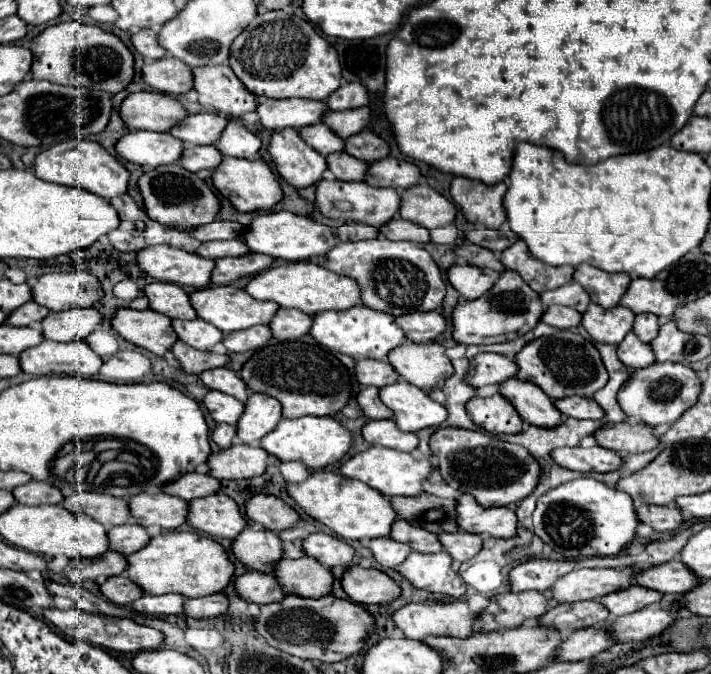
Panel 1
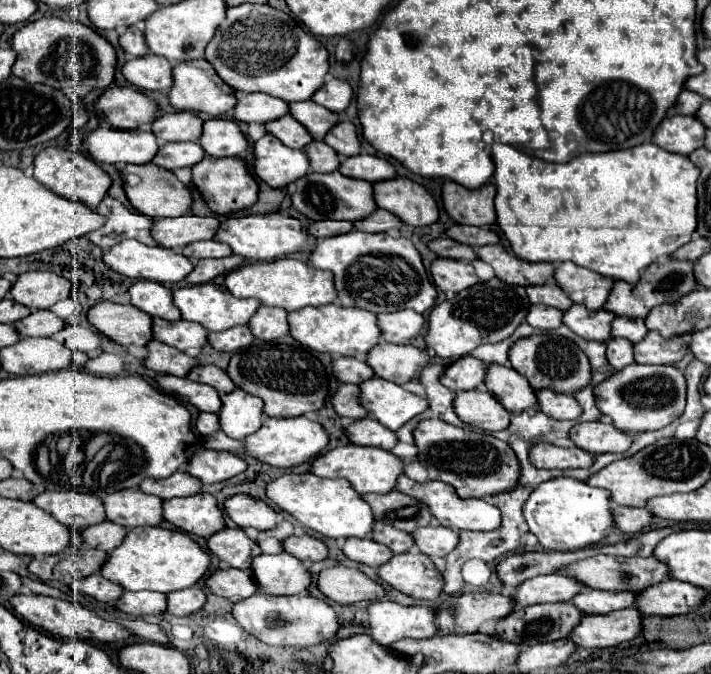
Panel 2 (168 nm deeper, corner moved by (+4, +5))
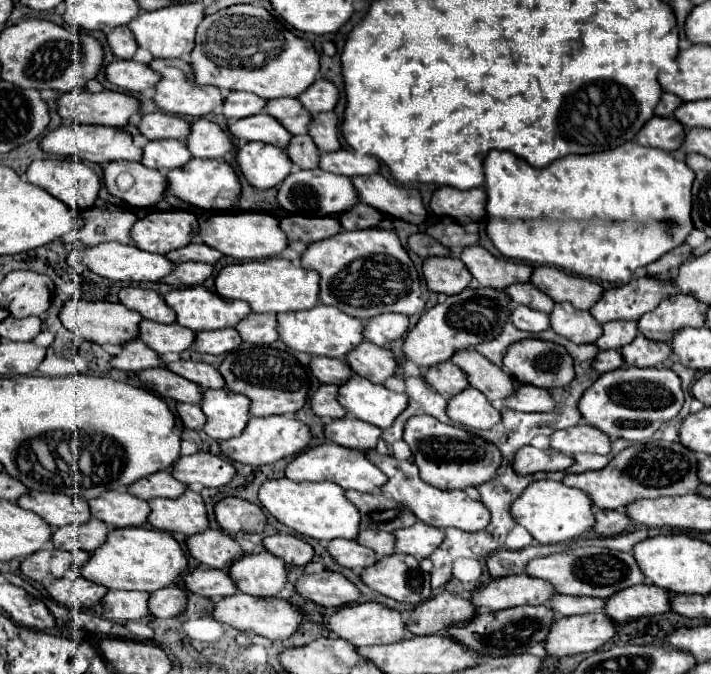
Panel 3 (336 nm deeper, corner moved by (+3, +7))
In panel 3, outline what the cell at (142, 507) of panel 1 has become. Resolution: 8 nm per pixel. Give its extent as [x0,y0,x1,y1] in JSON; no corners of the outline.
[86,491,150,527]

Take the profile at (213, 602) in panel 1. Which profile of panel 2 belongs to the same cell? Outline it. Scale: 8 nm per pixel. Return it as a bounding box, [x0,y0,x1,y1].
[167,587,207,617]

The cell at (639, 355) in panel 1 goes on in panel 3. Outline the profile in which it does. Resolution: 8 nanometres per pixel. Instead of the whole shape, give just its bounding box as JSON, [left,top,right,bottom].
[592,351,624,373]

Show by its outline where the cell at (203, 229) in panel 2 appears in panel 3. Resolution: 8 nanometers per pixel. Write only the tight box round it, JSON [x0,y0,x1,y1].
[130,209,196,255]

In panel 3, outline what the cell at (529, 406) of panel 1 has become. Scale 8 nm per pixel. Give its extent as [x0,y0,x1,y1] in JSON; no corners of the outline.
[452,349,514,401]

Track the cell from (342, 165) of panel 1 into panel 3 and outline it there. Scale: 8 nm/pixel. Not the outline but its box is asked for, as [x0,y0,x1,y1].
[286,135,320,169]

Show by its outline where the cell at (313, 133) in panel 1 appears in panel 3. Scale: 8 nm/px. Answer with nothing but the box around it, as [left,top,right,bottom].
[228,113,292,149]

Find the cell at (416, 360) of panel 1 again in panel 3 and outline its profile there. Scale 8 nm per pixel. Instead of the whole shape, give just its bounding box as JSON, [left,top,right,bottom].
[346,341,398,383]

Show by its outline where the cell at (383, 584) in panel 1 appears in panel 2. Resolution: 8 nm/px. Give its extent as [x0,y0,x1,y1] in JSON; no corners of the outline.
[317,565,385,603]

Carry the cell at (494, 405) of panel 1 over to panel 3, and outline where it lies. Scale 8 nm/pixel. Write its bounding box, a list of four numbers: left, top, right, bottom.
[446,387,502,429]

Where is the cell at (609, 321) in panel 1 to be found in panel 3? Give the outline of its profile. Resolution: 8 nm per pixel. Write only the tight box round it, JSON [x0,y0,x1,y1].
[550,303,602,343]

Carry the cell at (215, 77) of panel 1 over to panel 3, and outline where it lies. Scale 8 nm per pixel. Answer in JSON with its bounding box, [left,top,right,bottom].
[148,59,224,117]

